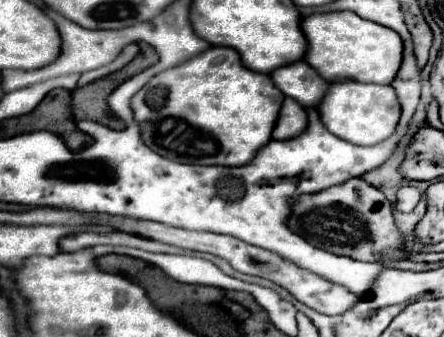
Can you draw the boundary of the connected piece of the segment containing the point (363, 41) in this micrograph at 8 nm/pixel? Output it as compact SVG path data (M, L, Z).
M330 11L330 13L312 13L308 17L302 17L302 33L306 37L306 53L304 61L314 67L322 79L328 83L336 81L360 81L360 83L378 83L388 85L402 63L402 39L398 33L394 33L388 27L380 27L378 23L370 23L368 19L358 17L350 11Z

